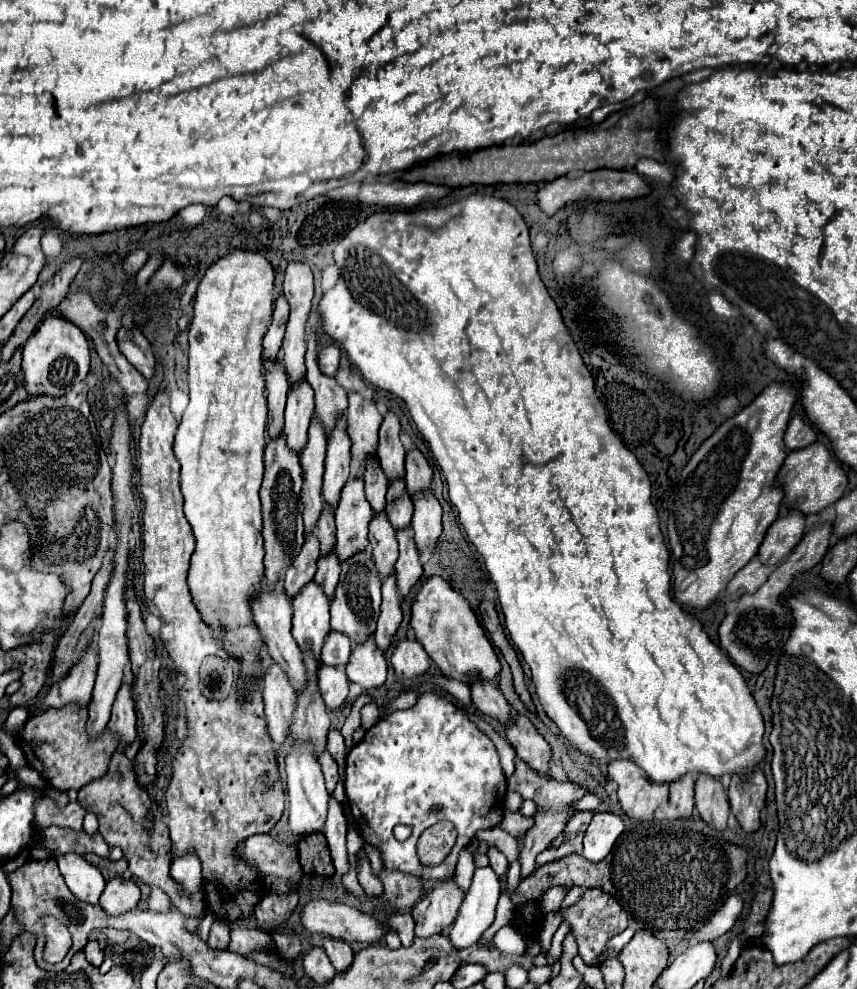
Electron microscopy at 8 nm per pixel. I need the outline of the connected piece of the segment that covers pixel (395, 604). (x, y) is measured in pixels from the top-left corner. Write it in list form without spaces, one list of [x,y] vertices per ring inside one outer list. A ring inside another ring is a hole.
[[[390,573],[382,581],[382,607],[378,617],[378,629],[374,633],[374,639],[382,651],[390,645],[398,625],[402,621],[402,609],[400,609],[400,595],[396,587],[396,573]]]

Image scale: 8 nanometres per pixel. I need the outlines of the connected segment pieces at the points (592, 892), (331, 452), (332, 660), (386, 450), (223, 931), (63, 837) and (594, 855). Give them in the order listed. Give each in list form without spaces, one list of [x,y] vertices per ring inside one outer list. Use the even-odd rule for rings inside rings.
[[[588,889],[576,905],[566,909],[566,915],[572,931],[576,933],[578,953],[586,961],[586,965],[592,965],[592,961],[604,949],[610,937],[622,933],[628,927],[628,913],[620,907],[620,903],[612,895],[604,893],[602,889]]]
[[[338,417],[334,429],[328,435],[326,447],[326,471],[324,471],[324,487],[322,497],[330,505],[338,505],[340,491],[344,483],[350,479],[350,437],[346,433],[346,417]]]
[[[330,631],[324,639],[322,663],[342,667],[342,665],[346,665],[348,657],[350,657],[350,649],[352,649],[352,641],[350,641],[350,637],[346,637],[346,633]]]
[[[388,411],[380,425],[380,443],[378,443],[376,455],[378,455],[378,461],[390,481],[404,475],[406,451],[402,447],[398,433],[400,433],[400,421],[394,411]]]
[[[218,919],[218,921],[214,921],[214,925],[208,933],[208,945],[212,949],[226,949],[226,941],[228,941],[228,923]]]
[[[50,825],[44,831],[44,841],[42,843],[46,843],[46,849],[50,849],[54,855],[96,853],[98,857],[108,857],[108,843],[100,835],[100,831],[96,831],[94,835],[88,835],[84,829],[74,831],[70,827]]]
[[[596,811],[584,835],[582,855],[592,863],[602,861],[612,851],[622,831],[624,831],[624,821],[618,815]]]

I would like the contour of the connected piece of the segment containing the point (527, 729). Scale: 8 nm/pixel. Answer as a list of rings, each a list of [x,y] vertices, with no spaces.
[[[514,715],[514,721],[506,725],[506,739],[512,743],[516,749],[518,759],[526,761],[532,769],[550,775],[548,769],[548,757],[550,757],[550,747],[544,741],[544,737],[536,731],[532,721],[524,715]]]

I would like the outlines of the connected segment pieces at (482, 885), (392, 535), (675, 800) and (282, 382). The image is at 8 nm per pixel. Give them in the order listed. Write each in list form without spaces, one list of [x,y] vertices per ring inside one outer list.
[[[492,867],[474,871],[472,885],[466,891],[462,907],[450,929],[450,941],[456,949],[478,943],[482,933],[492,925],[500,897],[500,879]]]
[[[386,511],[374,513],[370,521],[370,533],[368,541],[374,553],[374,561],[380,569],[380,577],[388,575],[394,569],[394,563],[398,559],[398,541],[396,541],[396,529],[390,523]]]
[[[614,759],[608,763],[608,777],[618,783],[618,799],[622,803],[622,809],[626,815],[640,819],[640,821],[652,821],[656,819],[678,819],[678,817],[690,817],[694,809],[694,775],[686,773],[682,775],[674,785],[676,791],[670,791],[670,783],[656,783],[650,781],[648,775],[638,767],[632,759]]]
[[[282,359],[264,361],[264,377],[268,391],[268,433],[274,437],[284,427],[284,405],[288,395],[288,377]]]

